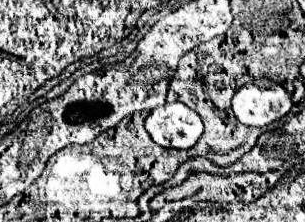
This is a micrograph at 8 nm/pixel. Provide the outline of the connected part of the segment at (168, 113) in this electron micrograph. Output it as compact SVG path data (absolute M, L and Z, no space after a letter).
M175 101L153 109L145 119L145 129L161 147L187 149L201 137L203 121L193 109Z

